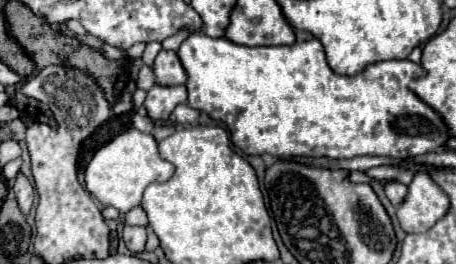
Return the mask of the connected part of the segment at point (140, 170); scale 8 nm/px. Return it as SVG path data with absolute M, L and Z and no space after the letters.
M130 128L122 134L118 134L114 140L104 144L90 164L86 166L86 188L104 204L114 206L120 212L128 212L130 208L138 206L142 200L142 194L148 184L152 182L166 182L174 174L174 164L164 160L158 152L158 142L152 134L140 132L136 128Z

